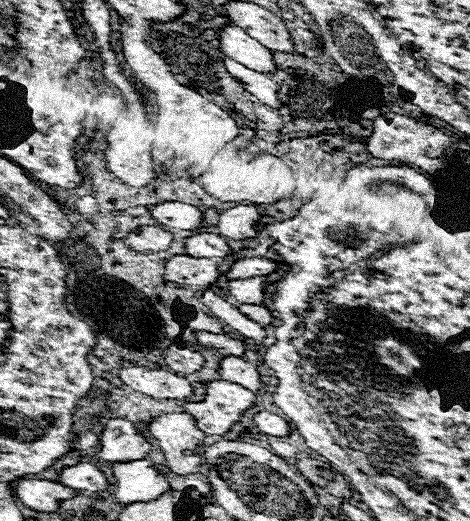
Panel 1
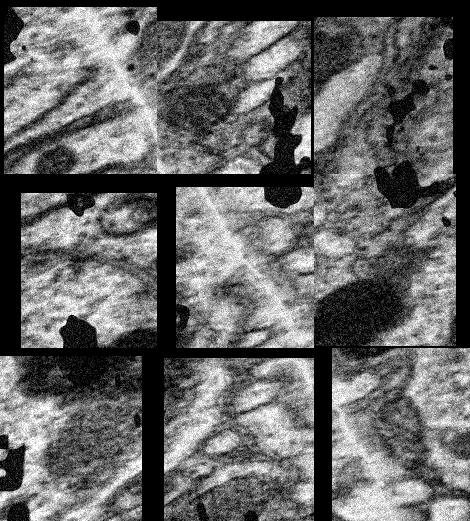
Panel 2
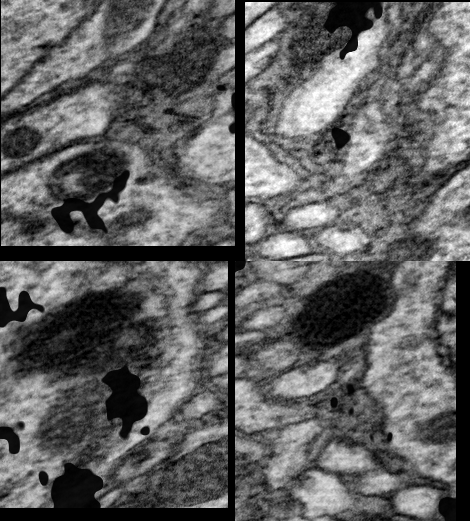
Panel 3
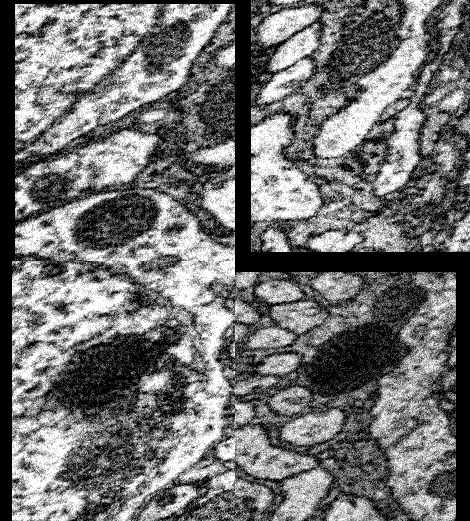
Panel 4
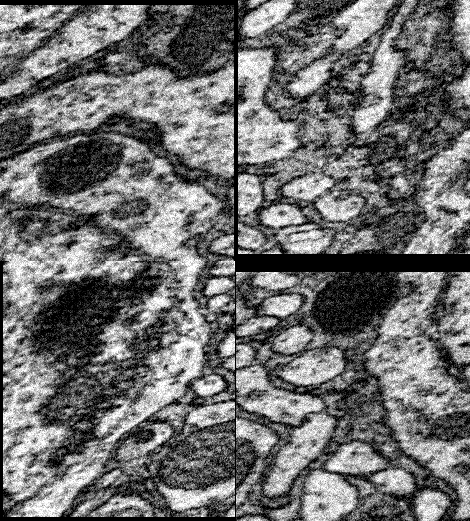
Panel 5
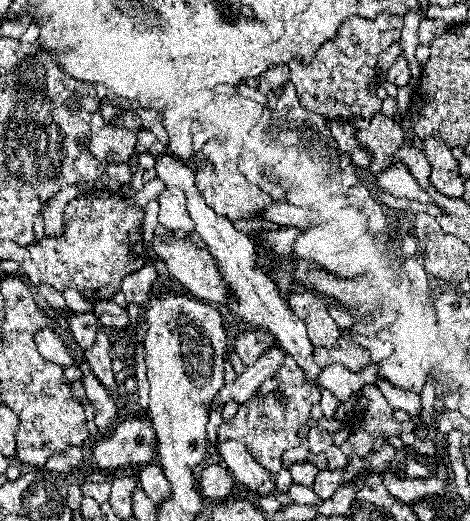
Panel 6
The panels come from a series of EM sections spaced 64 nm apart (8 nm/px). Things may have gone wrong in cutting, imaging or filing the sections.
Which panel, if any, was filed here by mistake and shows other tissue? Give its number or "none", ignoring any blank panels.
6

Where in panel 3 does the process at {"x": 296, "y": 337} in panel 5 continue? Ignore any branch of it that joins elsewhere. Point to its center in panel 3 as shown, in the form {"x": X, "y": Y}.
{"x": 281, "y": 355}

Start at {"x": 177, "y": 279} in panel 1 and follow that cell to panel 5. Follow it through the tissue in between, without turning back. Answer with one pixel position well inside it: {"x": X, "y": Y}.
{"x": 304, "y": 240}

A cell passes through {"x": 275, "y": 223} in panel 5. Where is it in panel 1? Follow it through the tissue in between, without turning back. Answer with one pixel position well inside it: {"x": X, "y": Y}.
{"x": 208, "y": 245}

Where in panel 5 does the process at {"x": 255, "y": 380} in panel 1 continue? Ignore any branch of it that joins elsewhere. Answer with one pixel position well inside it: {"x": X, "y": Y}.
{"x": 241, "y": 356}

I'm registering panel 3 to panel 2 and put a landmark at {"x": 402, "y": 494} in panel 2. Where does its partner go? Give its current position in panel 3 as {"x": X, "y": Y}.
{"x": 366, "y": 484}

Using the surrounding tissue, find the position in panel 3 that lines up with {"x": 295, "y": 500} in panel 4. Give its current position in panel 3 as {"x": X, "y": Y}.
{"x": 294, "y": 450}

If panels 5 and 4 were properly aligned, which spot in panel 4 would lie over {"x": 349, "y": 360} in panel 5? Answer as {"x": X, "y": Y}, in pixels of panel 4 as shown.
{"x": 354, "y": 417}

